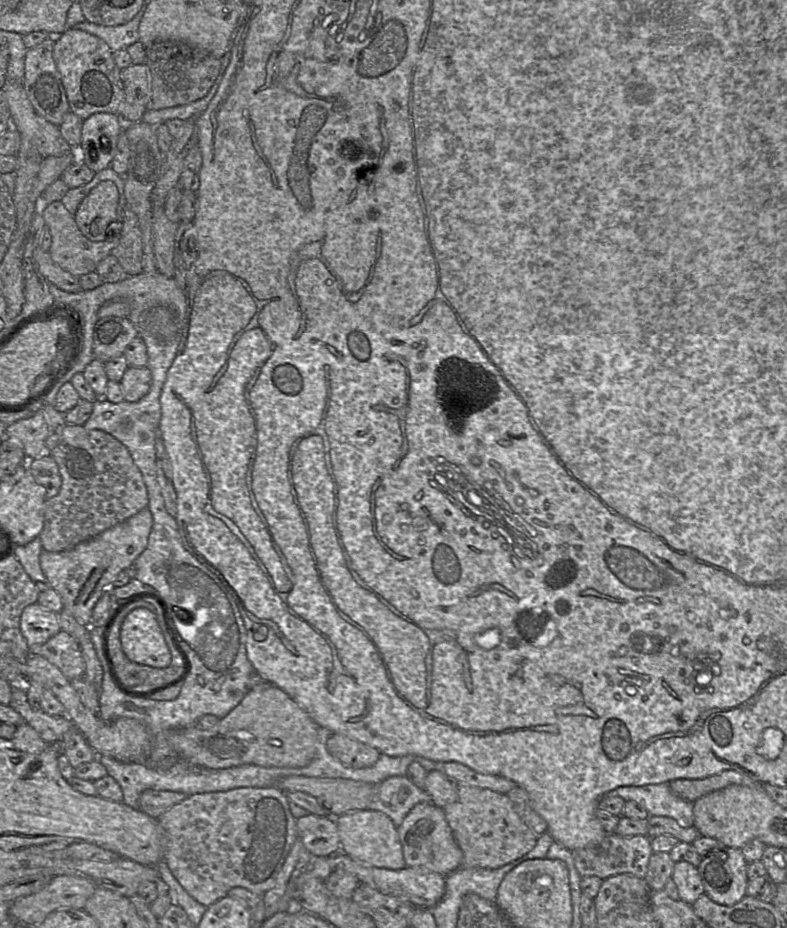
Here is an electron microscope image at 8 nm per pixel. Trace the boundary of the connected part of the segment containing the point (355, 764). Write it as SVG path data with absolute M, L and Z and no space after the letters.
M339 733L328 738L326 747L342 764L356 769L374 765L380 756L377 749Z

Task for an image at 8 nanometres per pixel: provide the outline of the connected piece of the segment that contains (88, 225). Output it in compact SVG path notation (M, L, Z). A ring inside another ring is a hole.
M111 180L97 184L80 203L75 222L81 233L91 241L104 241L116 221L119 192Z

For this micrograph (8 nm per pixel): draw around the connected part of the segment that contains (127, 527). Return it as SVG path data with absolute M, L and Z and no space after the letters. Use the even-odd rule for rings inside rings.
M147 507L71 549L61 552L46 550L41 552L40 567L48 579L50 588L59 593L63 600L64 609L79 623L90 627L93 608L103 592L108 590L113 579L120 572L133 565L146 549L152 524L152 514Z

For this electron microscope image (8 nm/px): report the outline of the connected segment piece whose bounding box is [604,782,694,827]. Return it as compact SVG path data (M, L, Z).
M668 782L644 786L621 786L607 792L604 797L620 797L644 807L650 816L675 819L682 827L694 825L693 802L672 793Z

